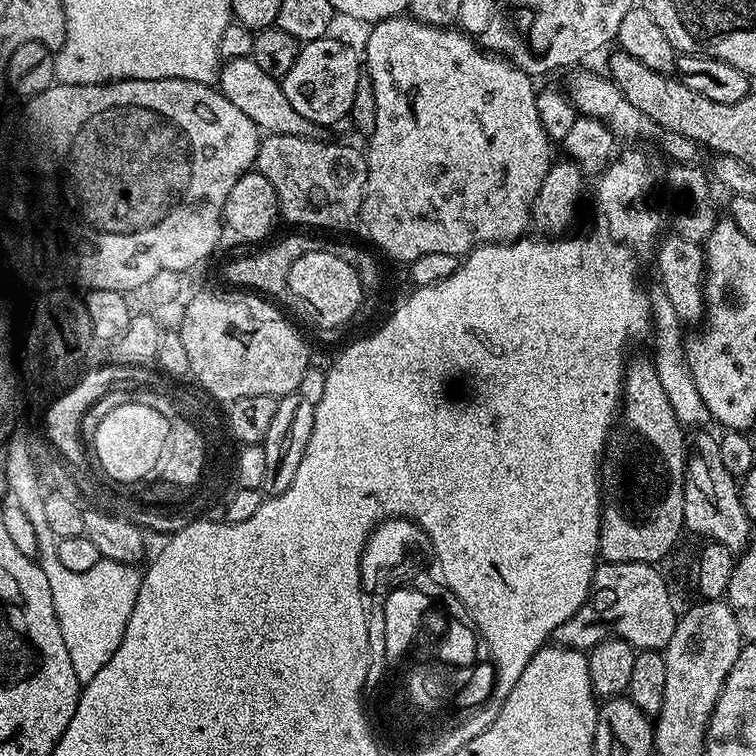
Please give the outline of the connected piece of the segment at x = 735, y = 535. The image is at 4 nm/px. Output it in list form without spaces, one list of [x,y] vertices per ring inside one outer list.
[[[700,430],[696,436],[696,449],[691,449],[686,460],[684,482],[684,527],[696,536],[708,536],[713,544],[726,546],[733,554],[748,547],[748,539],[754,535],[754,522],[746,514],[740,501],[737,477],[726,474],[722,457],[718,454],[718,439],[715,435]]]

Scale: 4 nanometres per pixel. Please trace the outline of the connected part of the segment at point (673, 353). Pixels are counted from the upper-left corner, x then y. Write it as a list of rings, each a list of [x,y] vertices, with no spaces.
[[[662,286],[655,287],[649,287],[647,293],[648,303],[654,317],[654,336],[656,332],[656,356],[654,355],[654,363],[656,365],[656,373],[658,374],[658,382],[662,382],[662,391],[665,392],[670,406],[674,406],[674,414],[678,418],[680,425],[707,425],[704,423],[709,423],[710,417],[706,410],[706,402],[702,402],[702,394],[698,394],[698,386],[694,386],[694,378],[690,374],[690,366],[686,358],[685,325],[681,321],[674,302],[670,302],[666,290]]]

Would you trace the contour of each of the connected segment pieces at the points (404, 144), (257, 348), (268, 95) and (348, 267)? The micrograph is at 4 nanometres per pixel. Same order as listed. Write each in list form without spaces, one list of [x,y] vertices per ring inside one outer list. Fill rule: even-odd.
[[[401,14],[375,21],[369,28],[372,29],[368,32],[364,52],[362,48],[362,56],[366,61],[366,74],[374,86],[374,102],[378,102],[378,126],[374,126],[374,134],[367,141],[366,147],[368,191],[362,209],[362,224],[364,220],[369,238],[386,255],[403,262],[422,258],[422,254],[454,254],[463,258],[481,244],[503,244],[521,239],[527,233],[524,231],[530,228],[532,207],[538,198],[538,190],[542,190],[548,167],[554,162],[553,141],[549,140],[542,126],[542,118],[538,118],[538,88],[532,85],[535,84],[533,77],[526,75],[505,57],[485,50],[471,35],[456,26],[426,24],[422,20],[413,20],[411,15]]]
[[[197,291],[183,309],[184,321],[180,324],[182,352],[192,352],[194,370],[200,372],[200,380],[227,402],[250,394],[266,394],[282,397],[297,391],[302,374],[310,367],[308,344],[300,332],[260,294],[236,294],[240,296],[215,296],[212,292]]]
[[[251,56],[225,60],[219,69],[218,87],[221,94],[230,98],[230,102],[234,102],[238,110],[242,110],[254,121],[257,128],[274,136],[311,137],[313,135],[313,124],[302,118],[302,114],[298,114],[294,106],[290,106],[290,98],[286,98],[283,83],[277,77],[266,74],[266,70],[260,69],[258,62],[254,62]]]
[[[327,250],[304,252],[298,257],[286,273],[286,288],[302,303],[309,304],[323,318],[328,328],[346,323],[359,310],[360,303],[366,296],[366,290],[360,284],[354,266]]]

